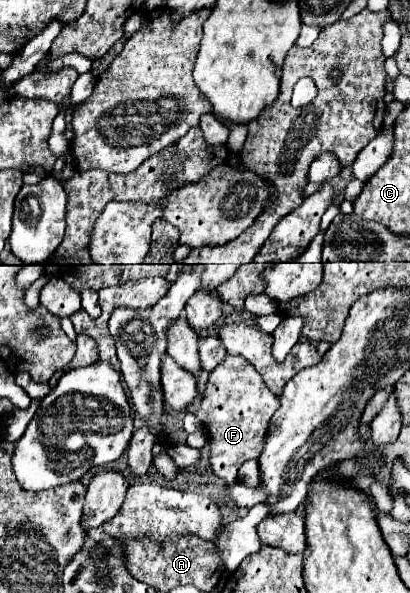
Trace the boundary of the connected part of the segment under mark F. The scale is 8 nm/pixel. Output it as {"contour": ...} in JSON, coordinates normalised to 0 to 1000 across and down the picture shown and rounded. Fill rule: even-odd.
{"contour":[[[556,599],[512,632],[498,673],[478,703],[498,713],[517,750],[512,784],[517,794],[551,815],[580,808],[580,788],[605,774],[629,774],[654,710],[683,686],[683,673],[654,659],[634,629],[585,599]]]}

